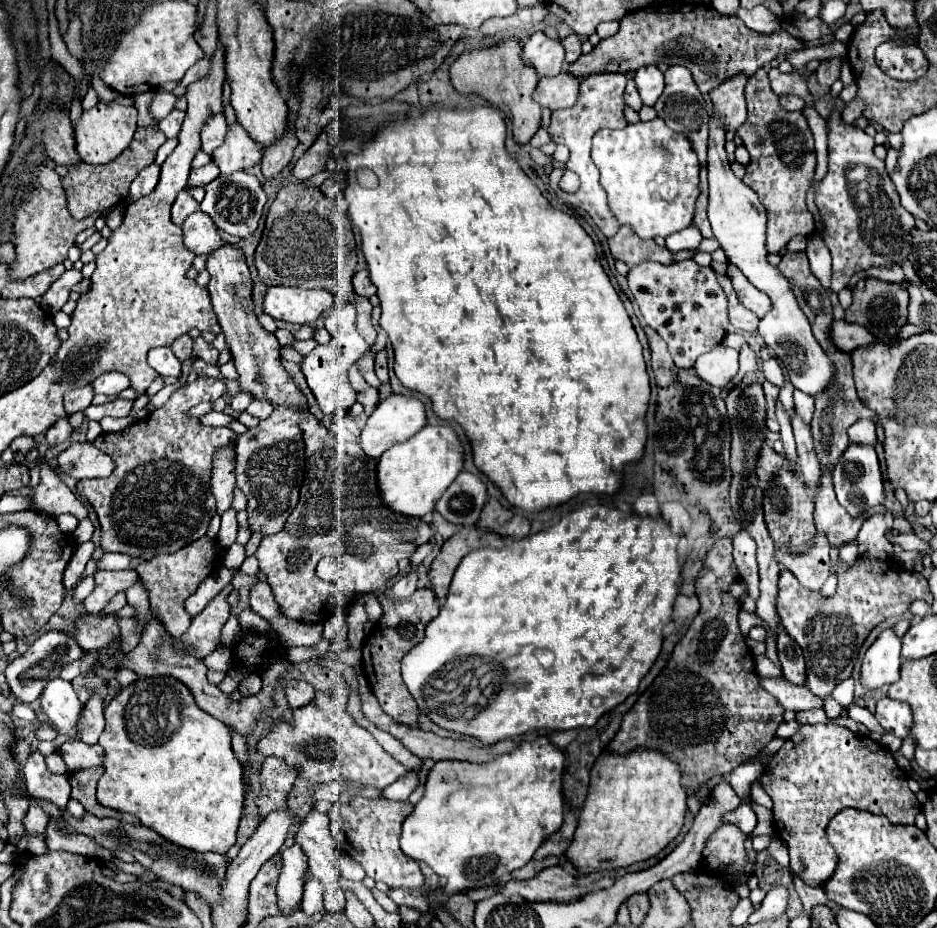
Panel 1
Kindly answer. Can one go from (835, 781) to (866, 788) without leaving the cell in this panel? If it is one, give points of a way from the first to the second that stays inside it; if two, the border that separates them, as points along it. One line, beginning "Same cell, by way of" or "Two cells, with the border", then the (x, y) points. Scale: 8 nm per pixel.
Same cell, by way of (862, 790)

